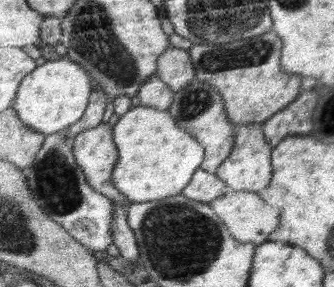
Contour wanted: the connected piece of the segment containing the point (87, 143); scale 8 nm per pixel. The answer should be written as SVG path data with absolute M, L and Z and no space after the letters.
M101 123L91 130L79 132L73 139L75 159L93 190L112 199L115 204L128 205L128 198L112 182L112 170L119 160L112 128L109 123Z

